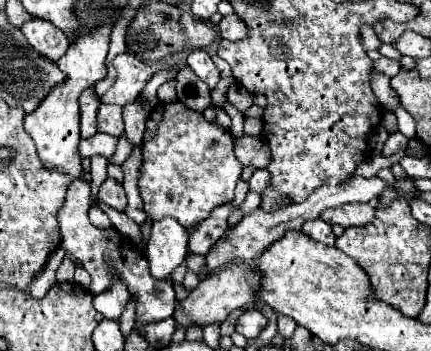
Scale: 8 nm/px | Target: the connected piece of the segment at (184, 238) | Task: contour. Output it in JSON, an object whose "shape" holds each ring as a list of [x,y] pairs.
{"shape":[[[164,217],[152,225],[152,235],[148,239],[146,259],[150,263],[150,273],[156,279],[168,279],[170,273],[184,261],[188,253],[188,229],[180,227],[176,219]]]}

